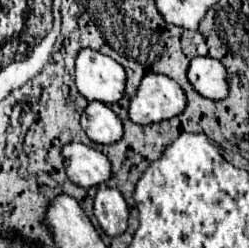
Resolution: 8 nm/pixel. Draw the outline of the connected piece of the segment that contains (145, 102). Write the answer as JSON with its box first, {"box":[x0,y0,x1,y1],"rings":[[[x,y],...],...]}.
{"box":[129,73,185,125],"rings":[[[147,73],[129,105],[129,119],[137,125],[149,125],[171,119],[185,109],[183,89],[167,75]]]}

